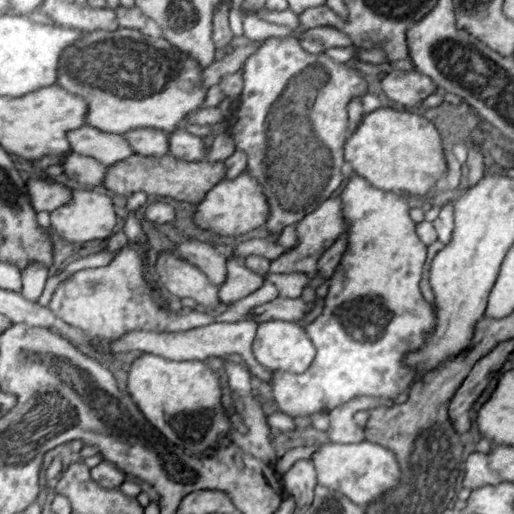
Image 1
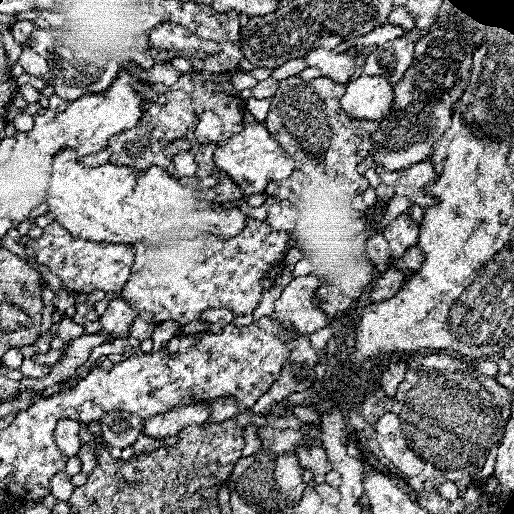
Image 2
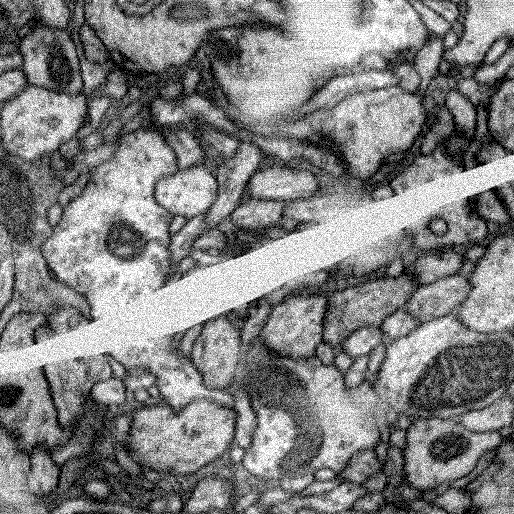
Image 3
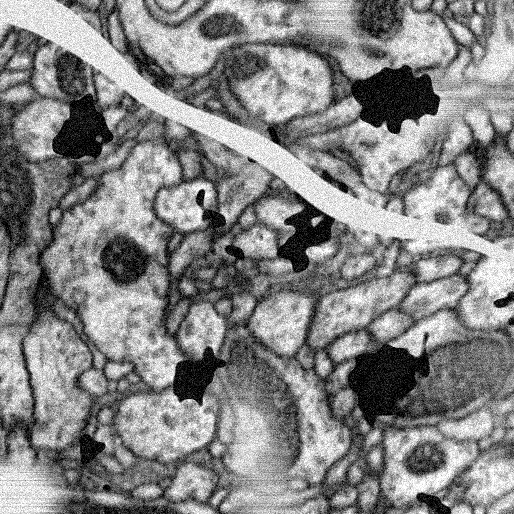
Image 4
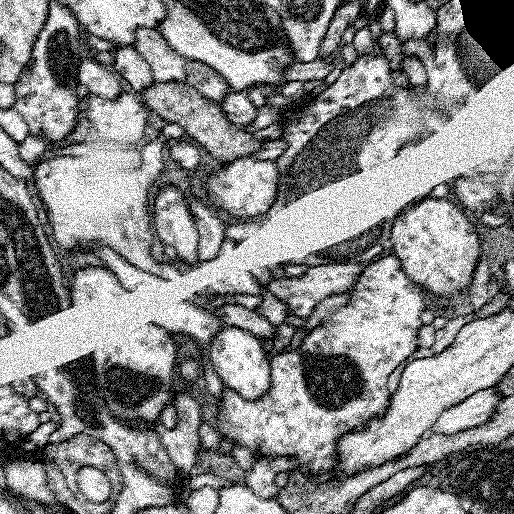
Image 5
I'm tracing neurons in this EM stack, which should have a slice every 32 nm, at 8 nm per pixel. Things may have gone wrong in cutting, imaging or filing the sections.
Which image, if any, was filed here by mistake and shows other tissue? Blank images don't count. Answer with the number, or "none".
2

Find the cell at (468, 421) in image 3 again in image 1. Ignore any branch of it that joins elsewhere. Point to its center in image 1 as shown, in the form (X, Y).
(131, 16)

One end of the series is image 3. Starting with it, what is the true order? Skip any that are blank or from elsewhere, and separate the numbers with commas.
3, 4, 1, 5

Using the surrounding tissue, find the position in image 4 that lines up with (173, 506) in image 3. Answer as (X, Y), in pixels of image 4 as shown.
(149, 494)

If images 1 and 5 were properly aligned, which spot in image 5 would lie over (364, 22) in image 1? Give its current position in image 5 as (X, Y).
(447, 71)

